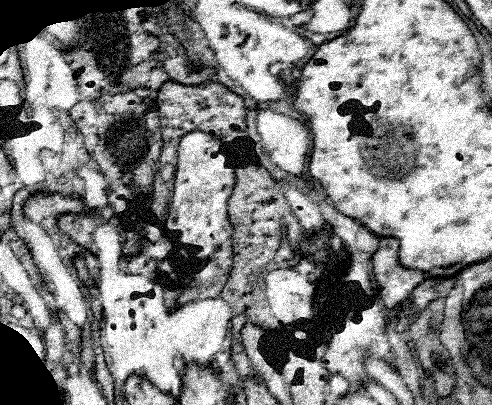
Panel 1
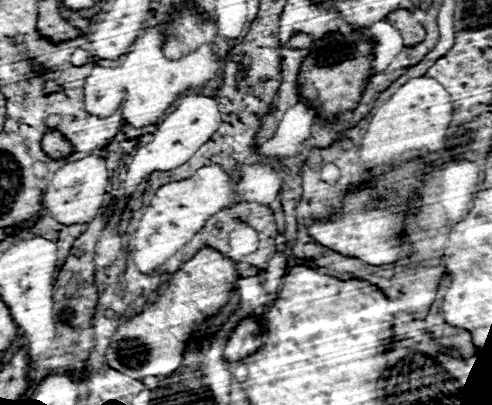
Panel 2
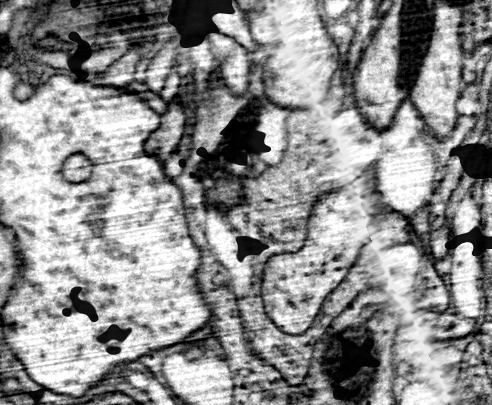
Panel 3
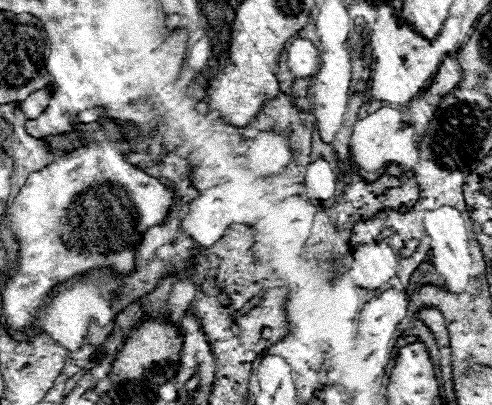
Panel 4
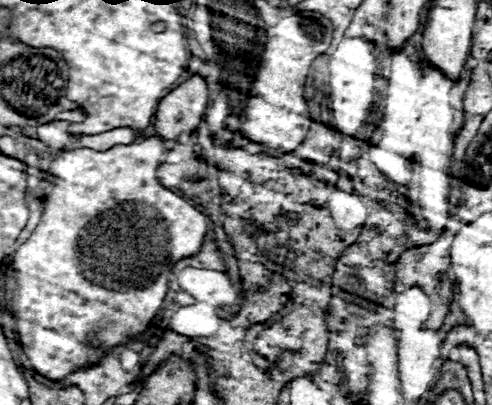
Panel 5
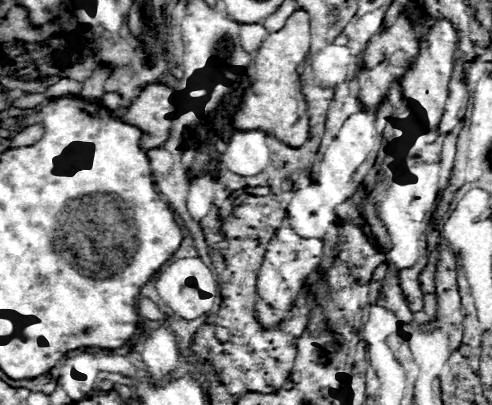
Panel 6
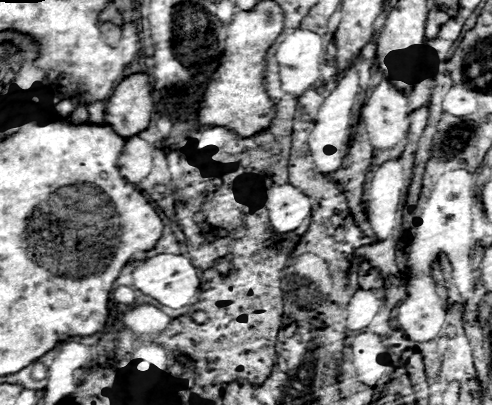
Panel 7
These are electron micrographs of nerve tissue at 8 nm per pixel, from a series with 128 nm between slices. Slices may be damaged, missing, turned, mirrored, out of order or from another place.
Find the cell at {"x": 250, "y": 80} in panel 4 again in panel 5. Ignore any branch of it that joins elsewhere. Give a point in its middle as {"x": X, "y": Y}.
{"x": 277, "y": 117}

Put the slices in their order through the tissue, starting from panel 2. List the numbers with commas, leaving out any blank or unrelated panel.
2, 4, 5, 7, 6, 1, 3

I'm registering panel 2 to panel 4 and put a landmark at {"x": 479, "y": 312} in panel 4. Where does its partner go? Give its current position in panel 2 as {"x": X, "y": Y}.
{"x": 12, "y": 5}

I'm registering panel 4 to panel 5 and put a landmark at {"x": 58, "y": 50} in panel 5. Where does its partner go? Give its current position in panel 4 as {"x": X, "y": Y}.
{"x": 48, "y": 24}

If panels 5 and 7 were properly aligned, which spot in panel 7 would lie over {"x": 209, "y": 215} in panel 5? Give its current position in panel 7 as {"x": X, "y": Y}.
{"x": 154, "y": 202}

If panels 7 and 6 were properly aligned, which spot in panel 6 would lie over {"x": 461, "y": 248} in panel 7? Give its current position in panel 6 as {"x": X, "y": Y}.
{"x": 478, "y": 268}

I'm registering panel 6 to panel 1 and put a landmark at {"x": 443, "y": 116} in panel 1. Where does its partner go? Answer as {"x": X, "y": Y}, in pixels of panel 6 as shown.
{"x": 35, "y": 243}

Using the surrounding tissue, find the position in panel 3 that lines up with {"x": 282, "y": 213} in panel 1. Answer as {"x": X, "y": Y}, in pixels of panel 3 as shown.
{"x": 239, "y": 215}

